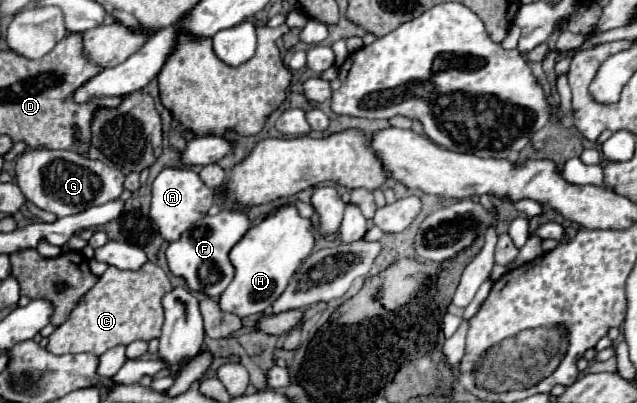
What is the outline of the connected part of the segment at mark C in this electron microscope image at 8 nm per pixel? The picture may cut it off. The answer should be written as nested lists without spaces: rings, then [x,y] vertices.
[[[146,263],[138,271],[120,271],[108,267],[100,277],[98,285],[82,297],[78,309],[70,315],[66,323],[62,323],[48,339],[50,353],[94,353],[102,355],[116,345],[128,345],[136,339],[150,341],[152,337],[160,337],[162,327],[162,293],[170,291],[170,281],[166,273],[154,265]]]

